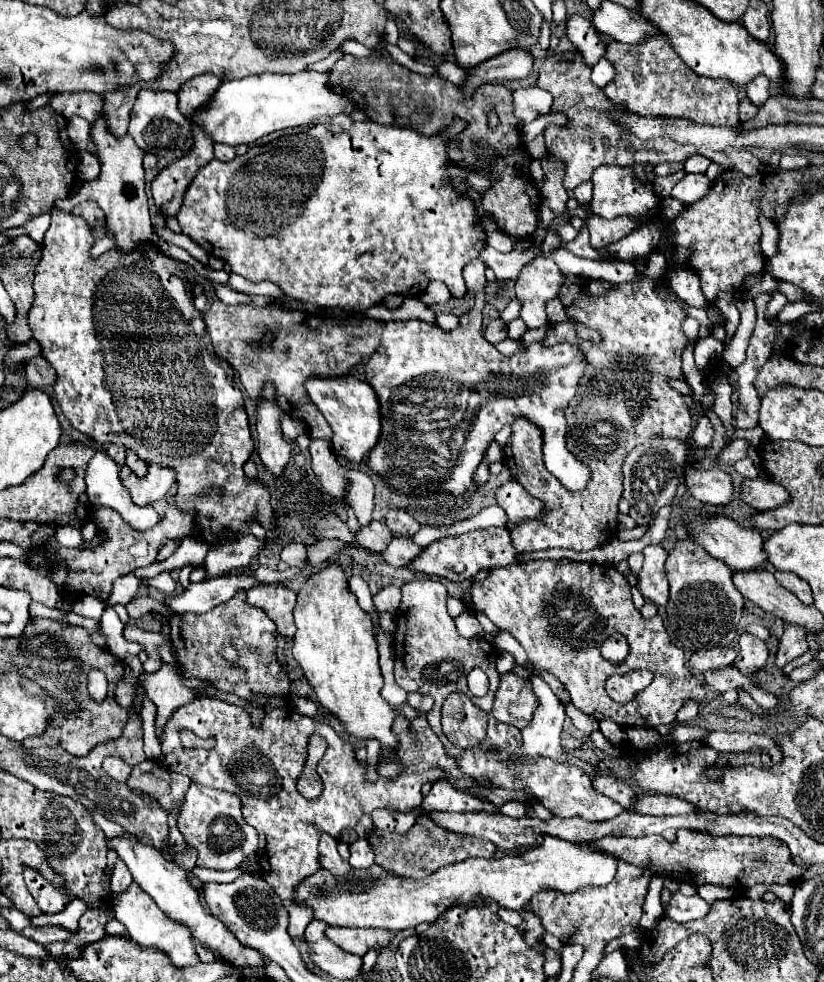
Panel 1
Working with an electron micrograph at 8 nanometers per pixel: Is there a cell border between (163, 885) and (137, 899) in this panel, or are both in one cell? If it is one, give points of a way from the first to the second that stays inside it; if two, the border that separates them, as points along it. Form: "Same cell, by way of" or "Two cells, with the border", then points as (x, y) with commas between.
Two cells, with the border (134, 882), (138, 883), (150, 895), (156, 902), (156, 905), (167, 915), (167, 918), (171, 919), (171, 922), (178, 923)

